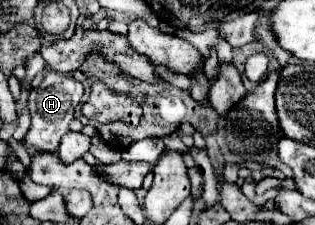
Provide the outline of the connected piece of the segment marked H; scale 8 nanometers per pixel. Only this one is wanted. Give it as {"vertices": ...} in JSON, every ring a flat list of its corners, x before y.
{"vertices":[[47,73,37,89,29,93,29,109,31,109,31,129,25,135,25,147,31,157,35,153,55,153,61,137,69,131,69,123,73,119,75,107,81,103,83,85,71,75,63,73]]}

